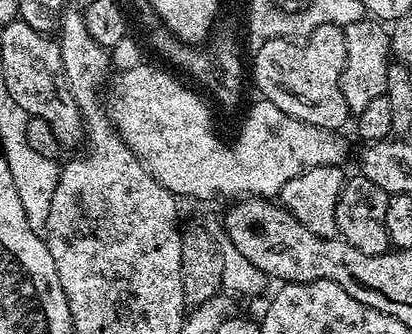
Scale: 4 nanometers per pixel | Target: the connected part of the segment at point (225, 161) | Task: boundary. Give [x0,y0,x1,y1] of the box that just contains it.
[103,61,349,201]

